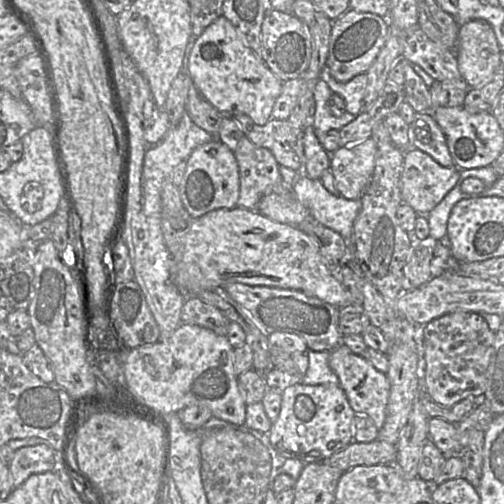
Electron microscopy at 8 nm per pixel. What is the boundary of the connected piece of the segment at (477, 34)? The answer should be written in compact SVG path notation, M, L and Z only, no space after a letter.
M483 20L460 26L455 52L459 71L469 88L485 84L501 63L496 35Z

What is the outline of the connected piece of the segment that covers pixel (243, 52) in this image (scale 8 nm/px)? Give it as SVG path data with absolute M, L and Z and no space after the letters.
M222 16L196 40L189 56L188 76L201 95L220 113L227 116L243 114L260 126L272 119L274 104L283 87L283 82L244 44L235 27Z

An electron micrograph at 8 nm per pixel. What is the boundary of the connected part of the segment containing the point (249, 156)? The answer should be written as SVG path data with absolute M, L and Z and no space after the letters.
M243 136L234 154L240 178L237 207L256 210L265 195L291 192L284 186L280 165L270 150L255 145Z

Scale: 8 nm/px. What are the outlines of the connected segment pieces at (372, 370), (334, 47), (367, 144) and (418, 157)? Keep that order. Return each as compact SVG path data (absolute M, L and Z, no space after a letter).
M344 344L330 351L329 366L338 376L339 386L344 390L355 413L368 415L380 430L386 420L390 396L390 382L386 373L376 369L372 363Z
M352 9L334 20L327 58L327 67L332 77L338 82L345 83L359 74L366 73L386 42L388 28L387 18Z
M369 137L331 154L330 171L338 194L346 199L360 199L375 167L376 143Z
M411 148L405 153L400 178L402 203L427 215L457 184L459 170L441 166L427 153Z

